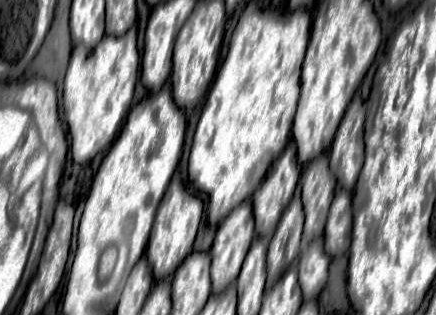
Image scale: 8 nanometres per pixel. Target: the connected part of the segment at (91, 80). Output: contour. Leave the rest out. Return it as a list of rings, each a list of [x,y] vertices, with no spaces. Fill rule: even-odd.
[[[130,27],[122,37],[102,37],[84,63],[71,56],[64,77],[62,107],[68,123],[72,161],[86,163],[112,145],[132,105],[138,65],[140,55],[136,49],[136,27]]]

